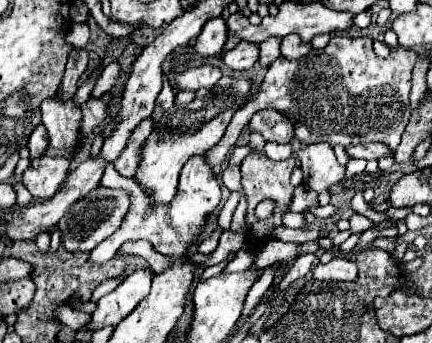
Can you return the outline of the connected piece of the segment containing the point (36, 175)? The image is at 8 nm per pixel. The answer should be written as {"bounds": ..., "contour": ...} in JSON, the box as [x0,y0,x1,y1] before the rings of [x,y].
{"bounds":[23,157,73,199],"contour":[[[43,157],[31,161],[29,169],[23,173],[23,185],[35,199],[49,199],[61,189],[61,185],[65,185],[71,161],[73,159],[65,157]]]}

